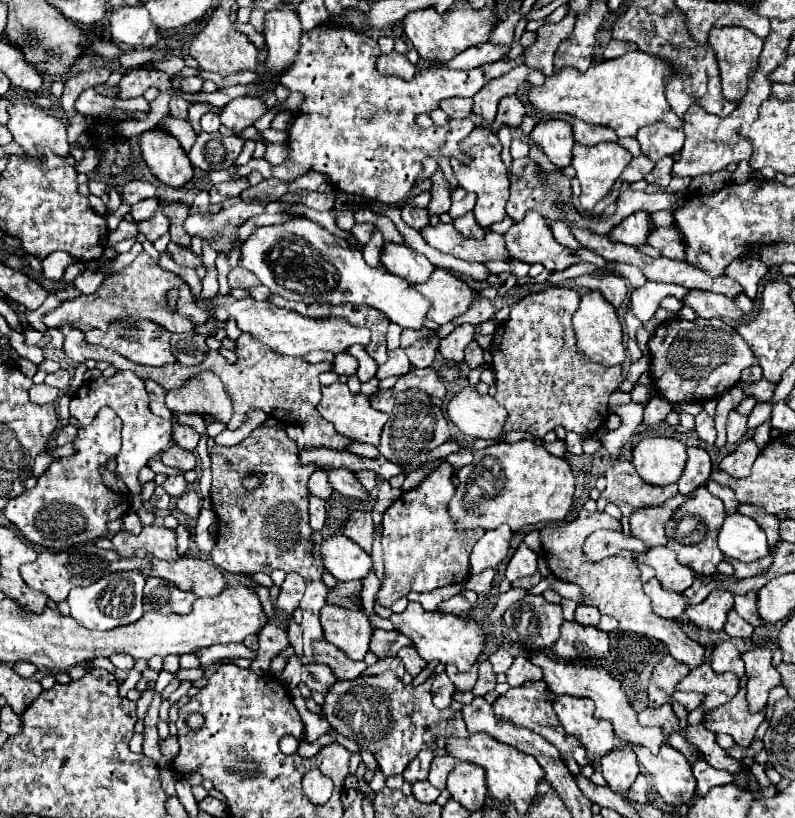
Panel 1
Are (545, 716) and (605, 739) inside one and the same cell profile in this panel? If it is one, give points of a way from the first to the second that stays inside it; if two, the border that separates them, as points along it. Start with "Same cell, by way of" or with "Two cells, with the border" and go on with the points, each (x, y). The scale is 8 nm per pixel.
Two cells, with the border (554, 701), (553, 708), (555, 709), (555, 714), (566, 733), (579, 739), (581, 744), (585, 745), (589, 765)

